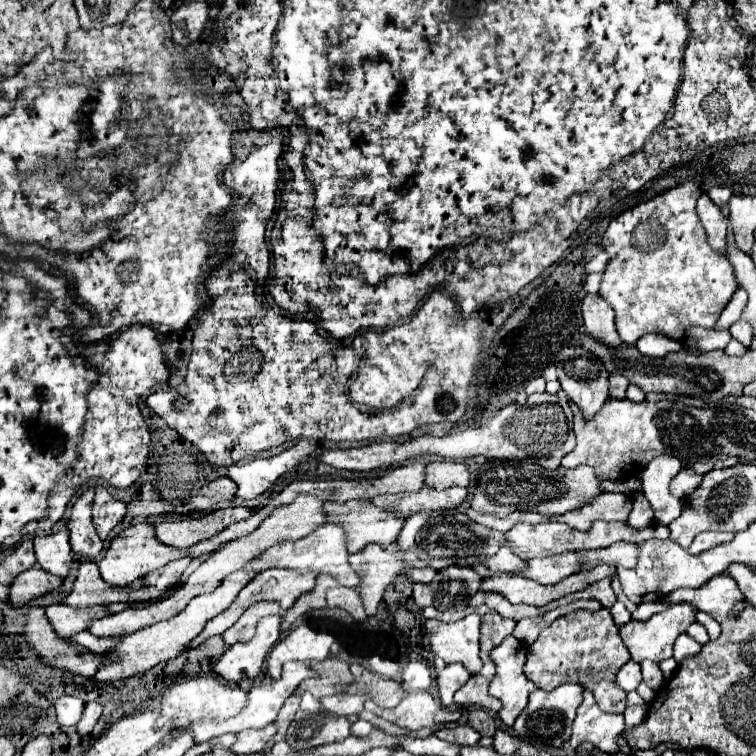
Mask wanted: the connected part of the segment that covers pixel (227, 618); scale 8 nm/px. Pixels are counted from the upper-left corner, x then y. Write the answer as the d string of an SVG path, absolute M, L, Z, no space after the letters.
M270 568L270 570L264 570L260 576L256 576L256 580L252 580L252 584L248 584L240 596L236 596L236 600L232 602L232 606L228 606L224 612L220 612L214 620L210 620L204 628L204 632L200 632L200 636L196 636L196 640L192 640L192 644L188 648L196 648L200 646L204 640L208 640L210 636L216 636L216 634L224 634L242 614L244 610L254 604L256 600L276 600L280 602L282 608L290 608L302 594L308 594L316 584L316 574L314 572L298 572L298 570L292 570L292 568Z

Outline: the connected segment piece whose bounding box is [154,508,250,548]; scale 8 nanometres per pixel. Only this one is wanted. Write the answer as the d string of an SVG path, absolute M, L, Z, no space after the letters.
M220 508L196 520L186 518L180 522L158 522L154 524L154 532L156 538L166 546L190 548L200 540L216 536L228 524L244 520L248 516L250 516L250 508Z

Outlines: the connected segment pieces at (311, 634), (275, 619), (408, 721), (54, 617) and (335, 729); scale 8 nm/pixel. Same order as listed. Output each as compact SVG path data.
M300 624L286 638L282 638L268 658L268 674L278 680L282 672L282 664L290 660L326 660L330 654L330 646L334 636L328 632L316 632L308 624Z
M284 610L280 614L260 618L254 638L250 642L244 642L244 644L240 642L230 646L214 666L214 672L228 682L254 680L262 672L266 654L282 634L282 628L280 628L282 616L284 616Z
M428 692L406 694L396 708L380 708L372 700L366 700L366 710L408 730L436 728L442 724L456 722L460 718L460 710L438 704Z
M66 604L46 606L46 616L60 638L70 638L88 628L92 620L104 618L126 610L130 604L110 604L110 606L88 606L88 608L68 608Z
M304 692L300 708L288 728L286 742L292 748L308 750L322 744L334 744L350 736L350 722L342 716L334 716L322 710L322 704L308 692Z

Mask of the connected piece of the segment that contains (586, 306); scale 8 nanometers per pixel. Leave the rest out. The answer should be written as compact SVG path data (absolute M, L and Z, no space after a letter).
M586 296L582 300L582 316L584 316L584 328L590 338L610 346L618 348L621 344L618 332L614 328L614 312L612 308L602 300L602 296Z

